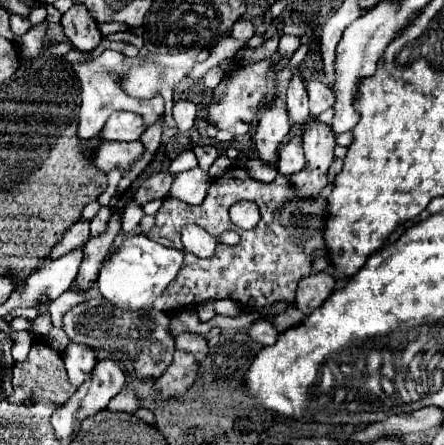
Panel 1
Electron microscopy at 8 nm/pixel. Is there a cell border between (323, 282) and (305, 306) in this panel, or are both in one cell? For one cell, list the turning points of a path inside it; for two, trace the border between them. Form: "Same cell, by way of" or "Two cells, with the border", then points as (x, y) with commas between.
Same cell, by way of (305, 302)

